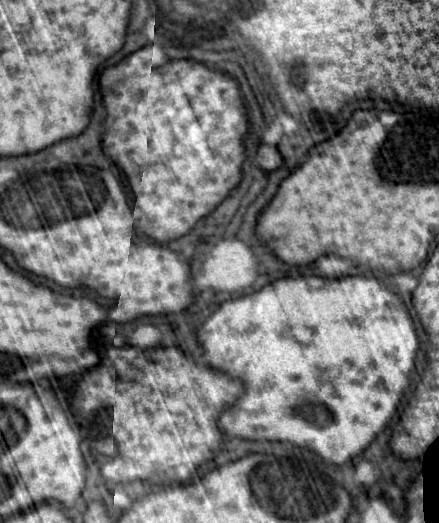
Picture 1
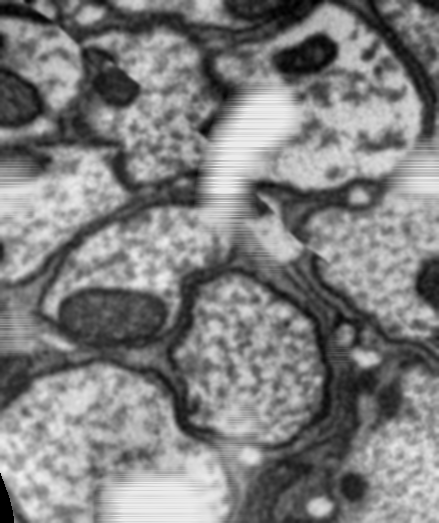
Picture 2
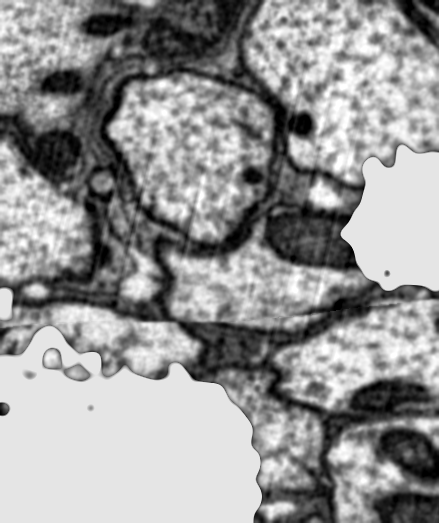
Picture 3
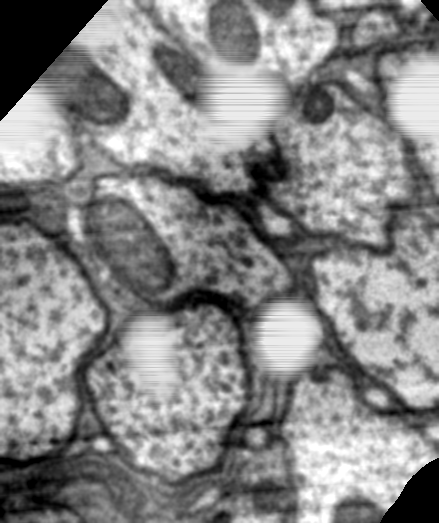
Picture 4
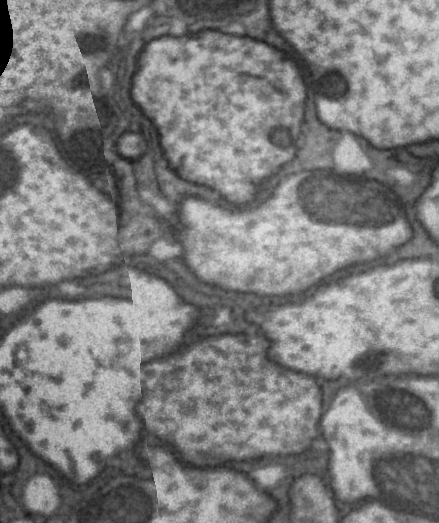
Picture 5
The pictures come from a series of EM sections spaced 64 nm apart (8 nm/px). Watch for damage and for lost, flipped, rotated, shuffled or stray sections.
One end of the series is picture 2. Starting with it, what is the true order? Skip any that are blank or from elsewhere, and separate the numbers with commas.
2, 1, 4, 3, 5

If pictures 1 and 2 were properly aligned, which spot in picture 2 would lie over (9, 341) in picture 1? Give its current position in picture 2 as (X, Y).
(45, 185)

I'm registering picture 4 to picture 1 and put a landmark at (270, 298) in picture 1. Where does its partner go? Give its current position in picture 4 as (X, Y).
(343, 328)

